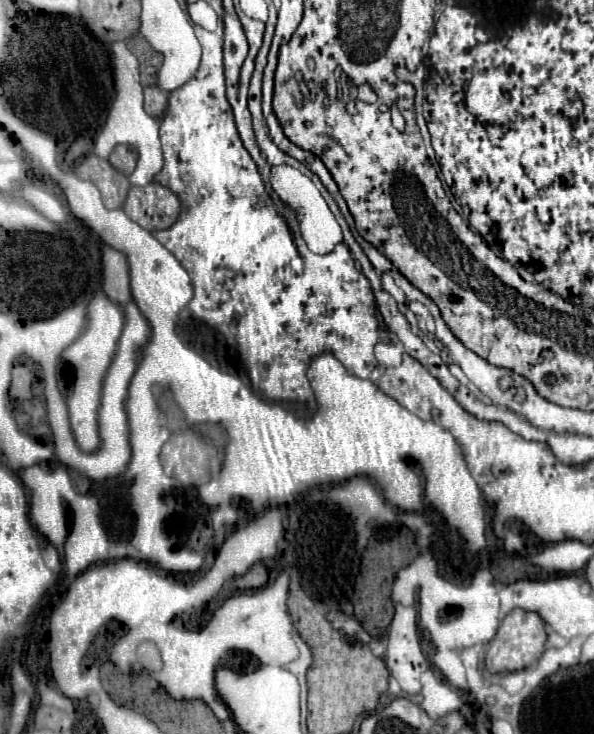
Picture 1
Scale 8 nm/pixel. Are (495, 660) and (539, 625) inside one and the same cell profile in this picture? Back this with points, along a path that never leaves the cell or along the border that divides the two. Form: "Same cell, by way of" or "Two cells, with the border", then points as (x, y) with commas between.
Same cell, by way of (496, 660), (514, 631)

